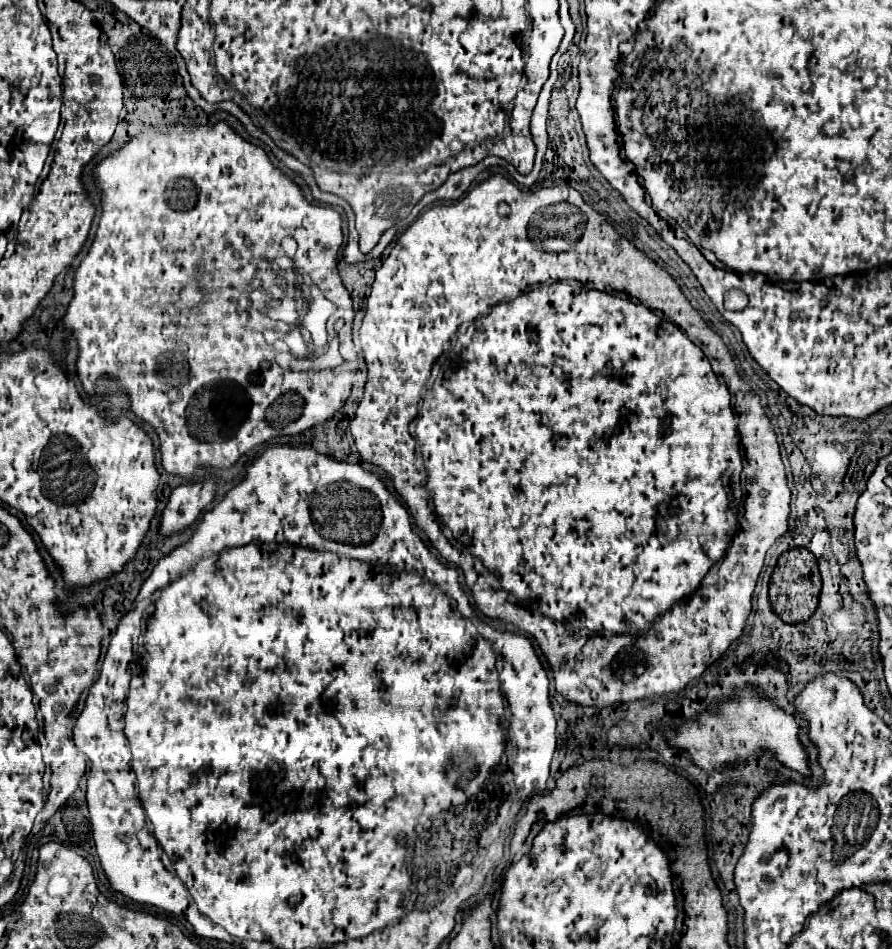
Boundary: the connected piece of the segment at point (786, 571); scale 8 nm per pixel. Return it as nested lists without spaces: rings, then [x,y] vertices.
[[[793,548],[781,554],[769,582],[769,602],[773,606],[773,612],[787,624],[807,622],[817,610],[819,592],[821,592],[821,576],[817,568],[817,558],[807,548]]]

